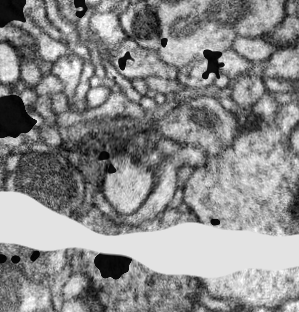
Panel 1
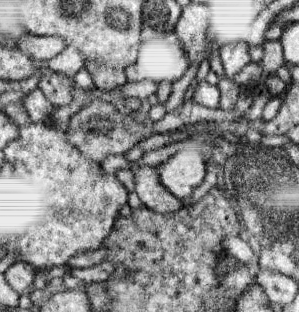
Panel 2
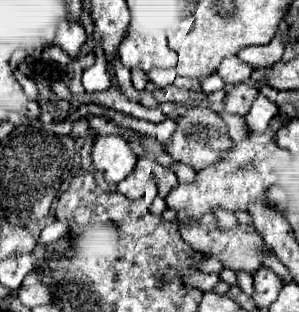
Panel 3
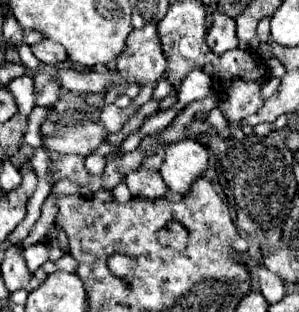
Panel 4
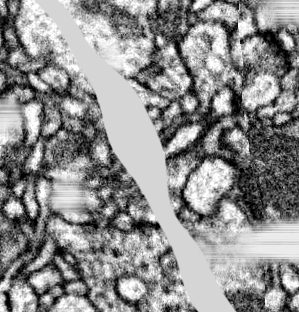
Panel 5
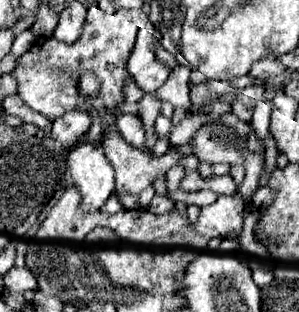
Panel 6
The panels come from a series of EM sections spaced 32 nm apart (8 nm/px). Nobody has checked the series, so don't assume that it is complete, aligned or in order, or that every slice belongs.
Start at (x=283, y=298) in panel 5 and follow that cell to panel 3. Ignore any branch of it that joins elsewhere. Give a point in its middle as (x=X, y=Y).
(x=34, y=292)

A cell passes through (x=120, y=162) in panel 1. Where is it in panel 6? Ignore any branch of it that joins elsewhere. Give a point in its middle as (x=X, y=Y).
(x=91, y=173)

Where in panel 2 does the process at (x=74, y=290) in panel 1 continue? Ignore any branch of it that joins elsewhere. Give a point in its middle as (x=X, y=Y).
(x=234, y=246)

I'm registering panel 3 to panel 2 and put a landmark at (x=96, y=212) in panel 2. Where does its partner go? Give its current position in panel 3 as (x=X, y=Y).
(x=195, y=218)

